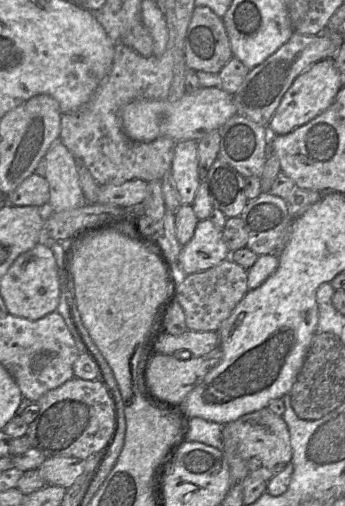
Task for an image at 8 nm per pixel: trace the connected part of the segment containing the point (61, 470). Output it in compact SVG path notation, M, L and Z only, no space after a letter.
M49 457L37 469L46 485L69 488L83 473L85 460L75 457Z

